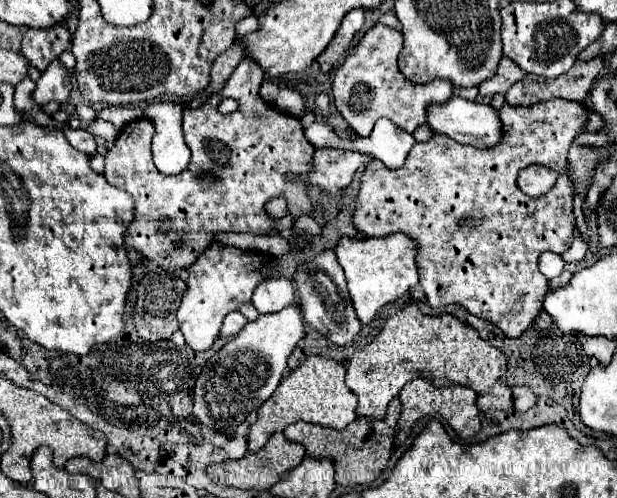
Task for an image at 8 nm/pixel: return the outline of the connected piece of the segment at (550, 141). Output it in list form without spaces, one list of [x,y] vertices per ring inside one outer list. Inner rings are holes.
[[[548,99],[548,101],[540,101],[536,105],[530,105],[530,107],[512,107],[512,105],[504,103],[504,107],[498,111],[498,115],[508,115],[508,137],[506,137],[506,141],[502,141],[502,145],[494,145],[494,149],[474,149],[472,145],[458,145],[458,141],[454,141],[450,137],[434,135],[426,143],[416,143],[412,147],[412,151],[410,151],[404,167],[400,167],[396,171],[390,171],[386,165],[382,165],[382,161],[372,159],[372,163],[364,169],[364,175],[362,175],[362,183],[360,183],[360,191],[358,191],[358,197],[356,197],[356,209],[354,209],[354,215],[352,215],[352,223],[366,237],[384,237],[388,233],[400,231],[400,233],[406,233],[408,237],[418,241],[418,245],[422,247],[422,259],[418,261],[418,265],[420,265],[420,287],[424,289],[428,305],[432,309],[446,307],[446,305],[460,305],[468,313],[480,317],[480,319],[486,319],[486,321],[494,323],[496,327],[500,327],[506,337],[516,339],[532,325],[532,321],[540,313],[542,301],[544,301],[544,295],[546,295],[546,289],[548,289],[548,279],[538,271],[538,257],[544,251],[552,251],[552,253],[562,255],[564,251],[570,249],[572,239],[574,239],[576,219],[574,219],[572,203],[574,203],[574,195],[576,195],[576,185],[570,179],[570,171],[568,171],[568,151],[572,147],[572,141],[584,131],[588,115],[590,115],[590,109],[586,109],[582,103],[574,103],[574,101],[566,101],[566,99]],[[530,165],[542,165],[542,167],[548,167],[548,169],[558,173],[558,179],[556,179],[554,187],[548,193],[540,195],[540,197],[530,197],[530,195],[522,193],[518,189],[518,185],[516,185],[518,173],[522,169],[530,167]]]

